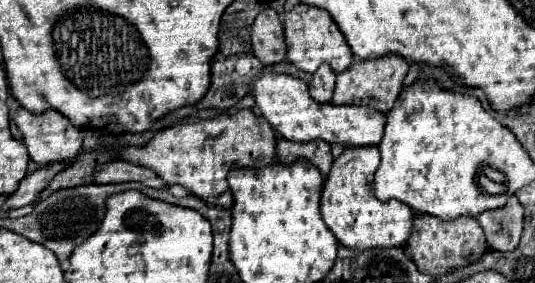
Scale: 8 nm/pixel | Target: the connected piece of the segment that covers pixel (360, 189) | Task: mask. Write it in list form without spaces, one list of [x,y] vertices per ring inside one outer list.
[[[358,146],[356,150],[344,148],[344,152],[334,158],[332,170],[324,180],[320,200],[322,220],[334,232],[338,242],[348,248],[366,250],[380,246],[402,246],[410,236],[414,212],[396,200],[380,202],[370,192],[370,180],[374,180],[378,164],[380,154],[376,146]]]

